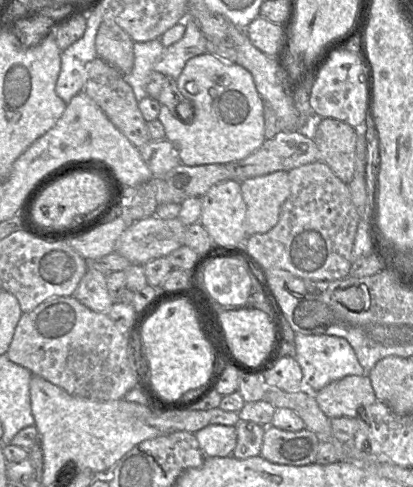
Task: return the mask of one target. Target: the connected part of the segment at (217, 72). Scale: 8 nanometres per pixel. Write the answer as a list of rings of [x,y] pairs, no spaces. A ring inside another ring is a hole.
[[[204,53],[189,59],[176,79],[180,93],[189,101],[182,107],[187,114],[189,106],[193,110],[191,121],[184,121],[173,115],[171,110],[161,105],[158,120],[165,130],[165,139],[178,151],[181,164],[200,166],[208,164],[232,163],[242,160],[255,152],[265,141],[264,101],[256,90],[251,73],[237,63],[225,62],[211,53]]]

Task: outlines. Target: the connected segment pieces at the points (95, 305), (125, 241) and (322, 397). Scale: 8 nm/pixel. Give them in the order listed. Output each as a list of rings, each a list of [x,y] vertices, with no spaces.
[[[94,268],[87,270],[73,296],[95,312],[107,313],[114,304],[107,289],[106,274]]]
[[[155,215],[130,224],[119,237],[115,251],[131,264],[144,265],[151,260],[166,257],[184,244],[186,226],[178,219],[164,220]]]
[[[368,375],[346,376],[314,393],[321,411],[329,418],[357,418],[358,409],[377,401]]]

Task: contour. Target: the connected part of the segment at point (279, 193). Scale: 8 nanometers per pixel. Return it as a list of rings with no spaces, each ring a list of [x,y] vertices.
[[[277,171],[240,182],[246,205],[247,237],[270,231],[278,223],[282,205],[290,195],[288,172]]]

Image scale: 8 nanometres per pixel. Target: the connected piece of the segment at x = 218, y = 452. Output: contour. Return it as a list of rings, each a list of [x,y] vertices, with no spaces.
[[[211,424],[194,434],[206,457],[230,456],[237,443],[234,426]]]

